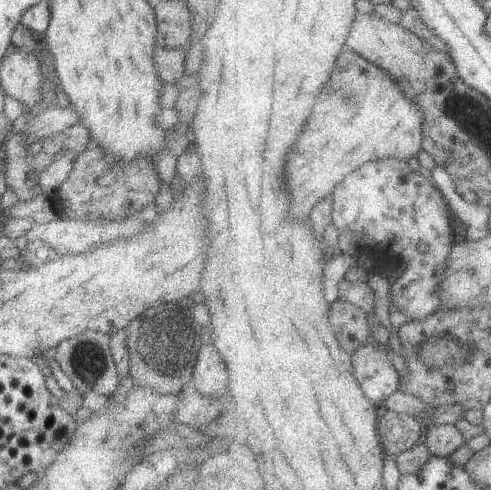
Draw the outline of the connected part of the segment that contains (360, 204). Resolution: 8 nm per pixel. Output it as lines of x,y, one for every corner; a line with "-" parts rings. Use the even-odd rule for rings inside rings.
390,158
380,159
378,162
366,164
362,170
356,170
346,178
342,186
336,190
336,210
333,212
334,225
340,232
352,232
360,241
360,256
367,254
375,260
375,266
384,268
387,262
396,264
393,268
397,276
396,280
390,280
392,307
402,310
412,321
426,320
432,314
442,310
442,290
454,258
454,246
457,245
458,235
454,225
454,213
449,199
437,186
433,179
424,176
418,170
414,170
406,159
-
425,242
430,246
427,252
420,252
420,244

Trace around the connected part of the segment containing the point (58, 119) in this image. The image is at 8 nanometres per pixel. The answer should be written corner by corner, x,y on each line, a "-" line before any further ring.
72,104
66,107
54,105
37,116
32,116
25,110
20,117
12,121
12,135
35,134
38,138
51,138
56,134
62,134
78,122
80,116

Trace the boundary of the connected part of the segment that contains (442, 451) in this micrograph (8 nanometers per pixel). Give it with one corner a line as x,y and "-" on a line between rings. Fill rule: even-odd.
432,425
427,427
425,441
438,457
450,457
469,441
456,425

